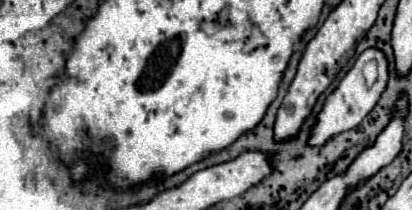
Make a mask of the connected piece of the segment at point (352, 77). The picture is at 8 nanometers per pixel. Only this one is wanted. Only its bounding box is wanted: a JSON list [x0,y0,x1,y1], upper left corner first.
[311,48,389,146]

